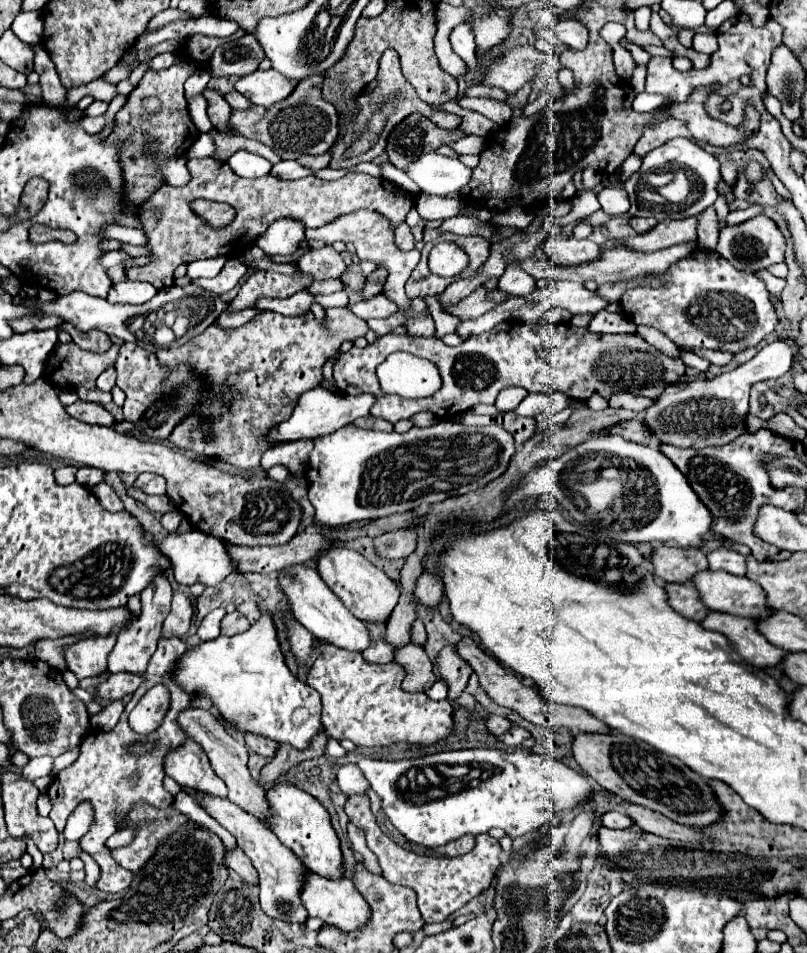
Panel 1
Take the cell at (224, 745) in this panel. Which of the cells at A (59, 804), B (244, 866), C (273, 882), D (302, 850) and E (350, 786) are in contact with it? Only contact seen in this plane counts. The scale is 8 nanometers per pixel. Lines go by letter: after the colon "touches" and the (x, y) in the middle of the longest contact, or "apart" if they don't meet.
A: touches (184, 709)
B: apart
C: touches (245, 809)
D: touches (267, 805)
E: apart

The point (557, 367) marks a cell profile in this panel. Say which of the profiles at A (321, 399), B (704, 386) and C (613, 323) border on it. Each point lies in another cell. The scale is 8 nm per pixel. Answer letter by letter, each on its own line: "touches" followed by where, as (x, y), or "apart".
A: touches (362, 393)
B: touches (665, 388)
C: touches (608, 332)

